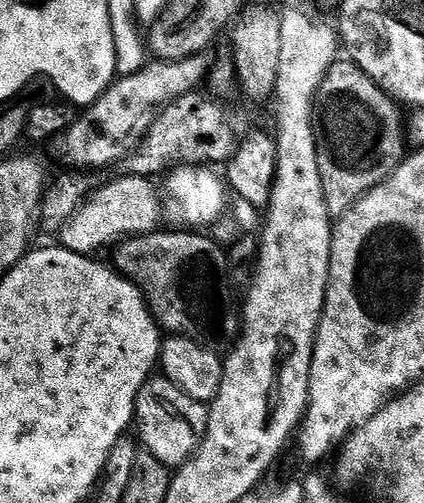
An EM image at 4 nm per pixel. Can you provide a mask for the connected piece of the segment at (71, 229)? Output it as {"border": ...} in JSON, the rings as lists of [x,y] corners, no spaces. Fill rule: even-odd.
{"border":[[[126,178],[109,184],[95,196],[92,194],[76,211],[75,216],[61,228],[61,246],[64,252],[71,254],[72,251],[75,254],[72,256],[75,257],[91,257],[94,251],[99,251],[110,243],[115,245],[128,237],[146,237],[160,230],[159,219],[155,216],[155,199],[151,196],[150,189],[143,184],[146,182]]]}

